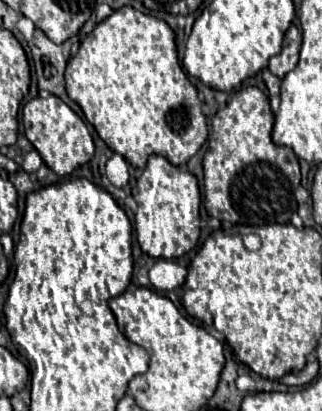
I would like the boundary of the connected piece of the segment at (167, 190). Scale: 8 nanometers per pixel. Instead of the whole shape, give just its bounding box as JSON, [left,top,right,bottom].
[133,156,201,258]

